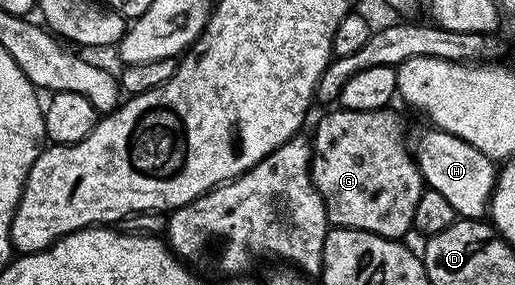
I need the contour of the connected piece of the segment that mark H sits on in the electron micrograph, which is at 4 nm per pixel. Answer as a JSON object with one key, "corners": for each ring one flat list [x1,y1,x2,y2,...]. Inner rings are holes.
{"corners":[[439,128,428,131,414,142,414,157,424,177,425,187,439,192,454,208,460,218,483,219,489,213,492,193,496,187,498,166,493,159,486,157,474,144,466,144,458,136,448,134]]}

